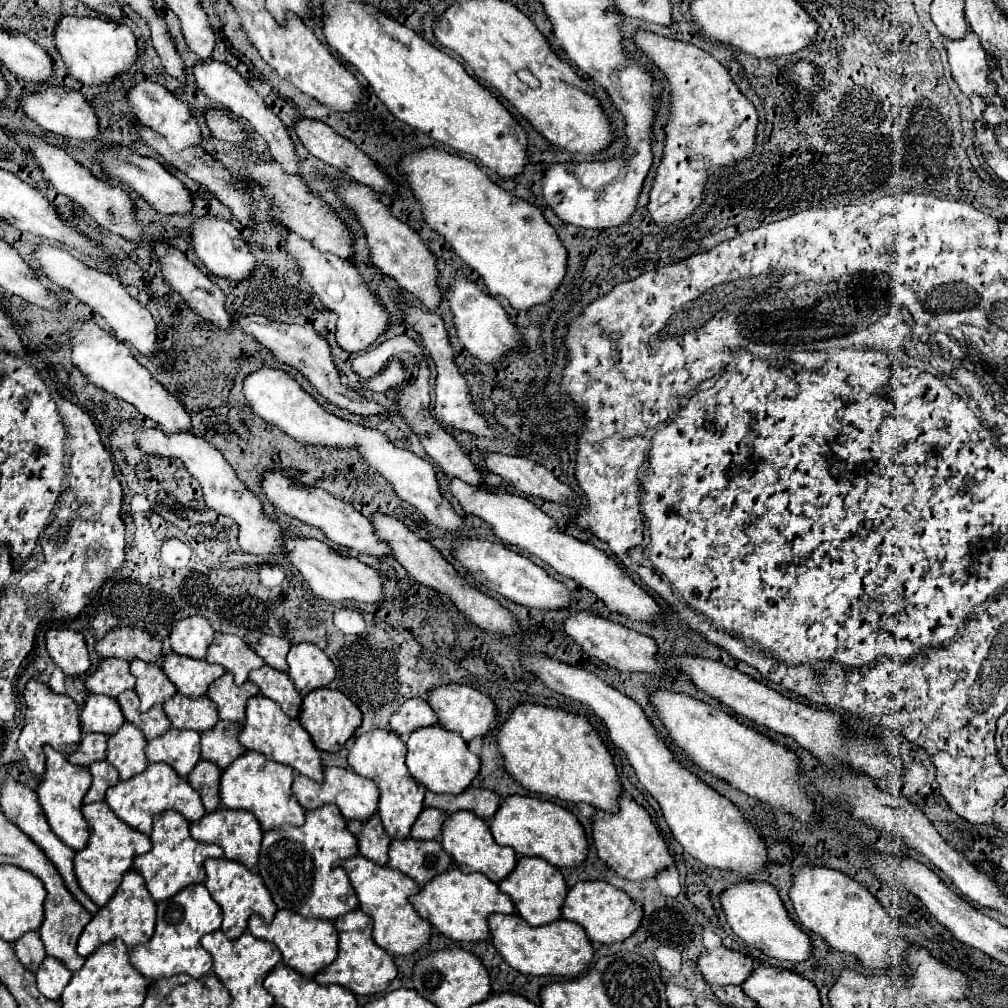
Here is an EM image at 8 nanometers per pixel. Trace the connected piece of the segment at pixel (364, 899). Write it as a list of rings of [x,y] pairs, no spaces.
[[[358,855],[356,859],[346,859],[342,861],[342,867],[346,869],[350,883],[358,895],[360,909],[372,919],[372,937],[376,945],[380,945],[384,951],[392,955],[412,955],[414,951],[422,949],[428,939],[430,939],[430,929],[432,925],[418,917],[414,907],[410,905],[410,897],[420,891],[420,885],[412,881],[410,877],[404,877],[402,873],[396,873],[396,869],[390,867],[380,867],[366,857]]]

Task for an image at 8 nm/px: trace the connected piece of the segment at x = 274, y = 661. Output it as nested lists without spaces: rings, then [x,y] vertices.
[[[264,635],[254,647],[254,651],[266,661],[266,665],[278,671],[288,669],[288,663],[286,663],[288,649],[290,649],[290,643],[284,637],[274,637],[274,635]]]

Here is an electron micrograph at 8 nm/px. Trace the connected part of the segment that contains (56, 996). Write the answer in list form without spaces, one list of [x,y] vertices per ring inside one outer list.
[[[46,957],[44,965],[40,965],[40,969],[36,971],[38,991],[52,1001],[60,1001],[62,989],[68,985],[70,979],[72,973],[64,969],[64,965],[60,965],[60,961],[56,961],[54,957]]]

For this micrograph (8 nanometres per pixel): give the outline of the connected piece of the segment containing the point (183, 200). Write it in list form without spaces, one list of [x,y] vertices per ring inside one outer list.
[[[110,147],[110,149],[102,149],[98,153],[104,171],[108,171],[116,181],[132,187],[138,195],[142,195],[158,213],[176,213],[176,215],[188,215],[194,207],[192,203],[192,193],[190,189],[176,179],[160,161],[150,159],[150,157],[140,157],[136,153],[132,153],[126,147]]]

